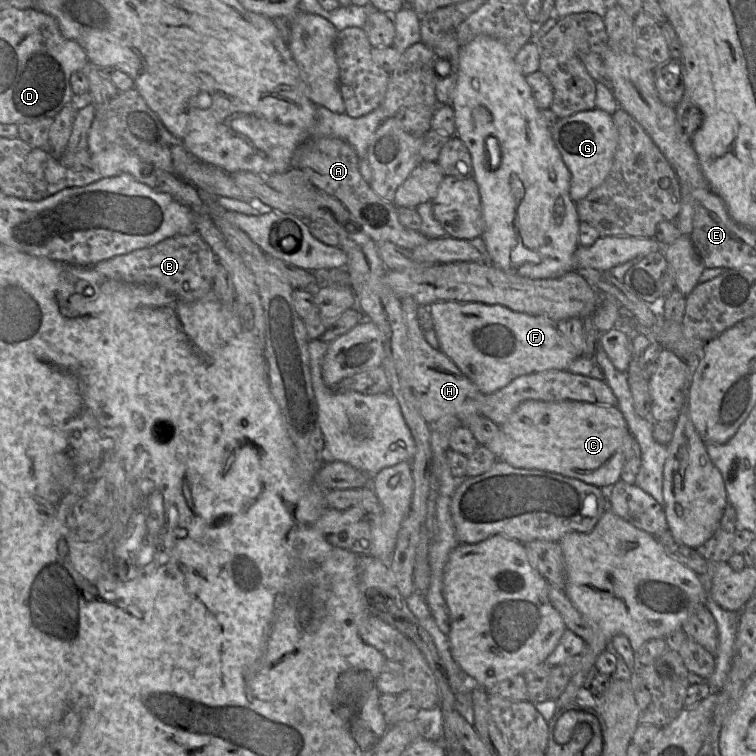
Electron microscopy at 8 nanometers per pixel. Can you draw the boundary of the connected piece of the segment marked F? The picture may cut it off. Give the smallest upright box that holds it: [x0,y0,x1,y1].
[429,301,577,394]

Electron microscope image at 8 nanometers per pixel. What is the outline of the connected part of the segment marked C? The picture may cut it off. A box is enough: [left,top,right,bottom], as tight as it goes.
[485,400,628,490]

